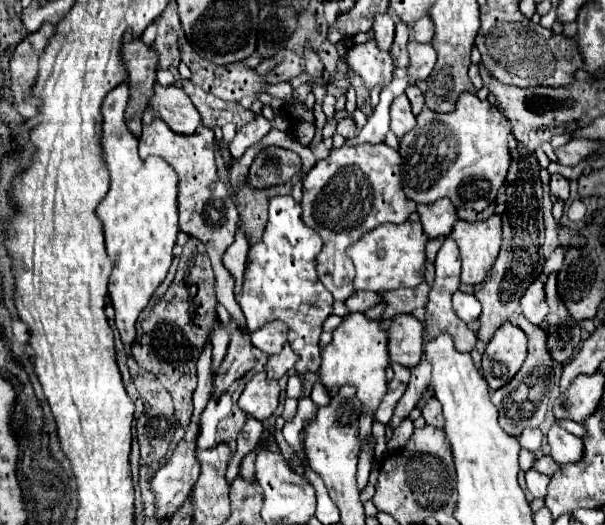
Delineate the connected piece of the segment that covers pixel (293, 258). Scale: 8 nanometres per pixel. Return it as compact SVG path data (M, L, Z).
M276 196L270 200L268 224L262 240L250 248L250 266L244 276L242 296L238 304L246 316L248 330L254 332L270 320L282 320L288 324L288 342L300 356L296 362L298 376L318 372L320 368L320 346L318 338L324 320L332 314L334 298L316 274L316 256L322 250L322 238L312 232L302 220L300 204L292 196Z

